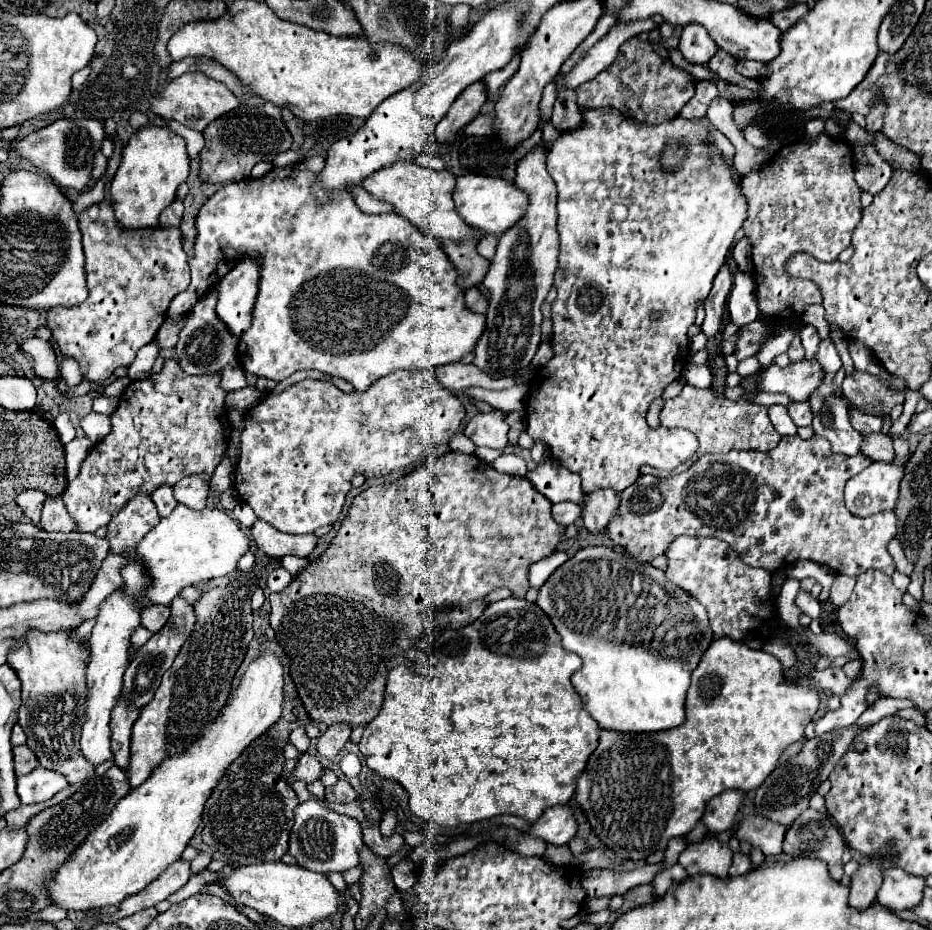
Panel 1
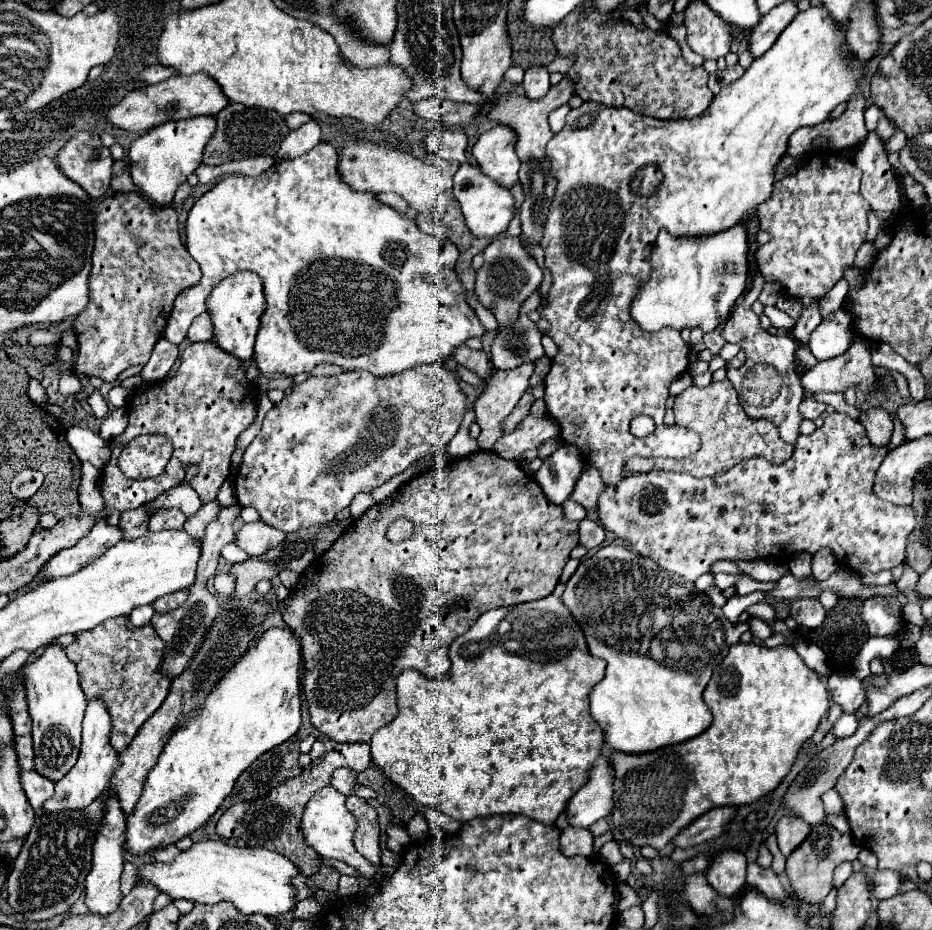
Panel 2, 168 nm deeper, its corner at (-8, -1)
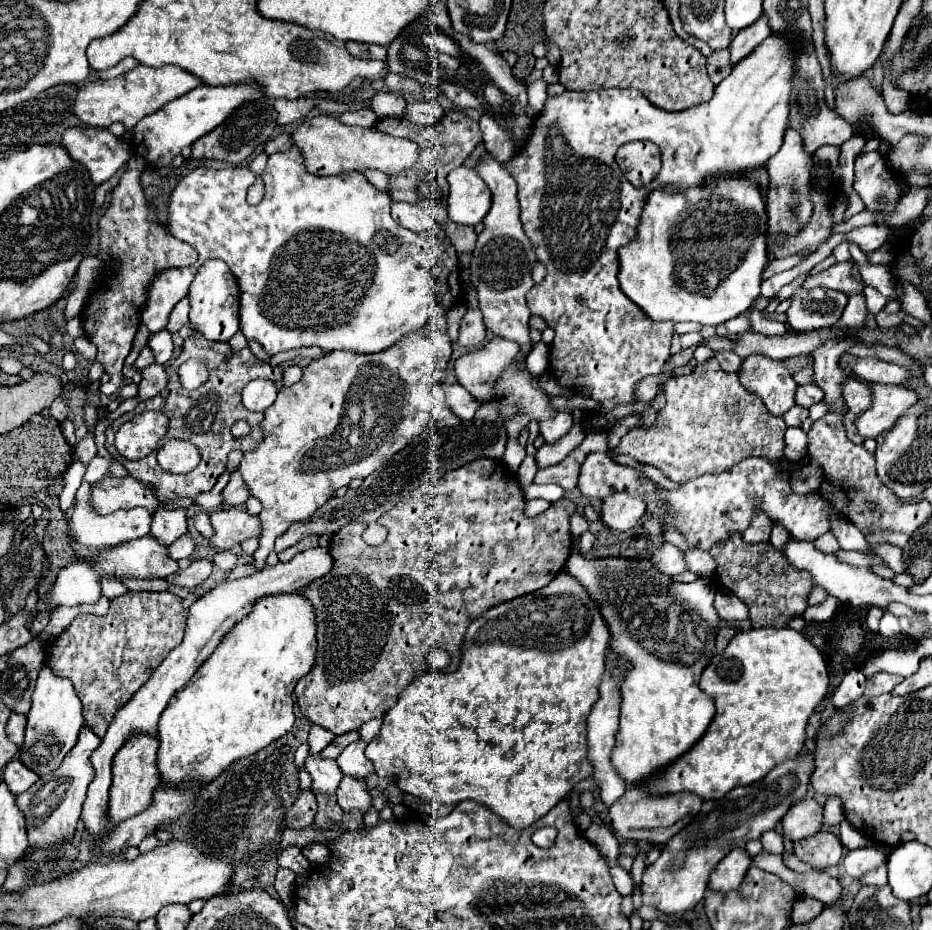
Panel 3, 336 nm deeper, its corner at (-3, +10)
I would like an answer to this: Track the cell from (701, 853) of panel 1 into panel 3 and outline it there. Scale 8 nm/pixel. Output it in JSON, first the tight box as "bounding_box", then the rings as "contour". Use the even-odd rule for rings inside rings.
{"bounding_box":[710,849,752,891],"contour":[[[732,849],[710,873],[710,889],[718,891],[730,891],[736,889],[742,883],[742,877],[746,875],[748,867],[752,865],[752,857],[746,853],[746,849]]]}

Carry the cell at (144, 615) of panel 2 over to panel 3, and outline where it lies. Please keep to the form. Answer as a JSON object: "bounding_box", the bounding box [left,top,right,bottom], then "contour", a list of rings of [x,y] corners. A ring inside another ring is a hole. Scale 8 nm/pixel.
{"bounding_box":[102,579,130,599],"contour":[[[104,579],[102,581],[102,593],[112,599],[112,597],[120,597],[124,593],[130,593],[130,589],[122,583],[122,581],[116,581],[116,579]]]}

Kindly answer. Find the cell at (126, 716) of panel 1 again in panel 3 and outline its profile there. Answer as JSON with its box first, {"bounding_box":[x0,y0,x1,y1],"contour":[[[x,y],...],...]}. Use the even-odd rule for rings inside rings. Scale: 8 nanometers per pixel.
{"bounding_box":[48,591,186,737],"contour":[[[130,591],[124,597],[112,598],[106,615],[78,615],[72,625],[48,645],[48,665],[56,675],[68,677],[74,683],[84,707],[86,725],[90,725],[98,737],[104,737],[116,711],[132,699],[166,655],[180,645],[184,625],[186,615],[178,595],[168,591]]]}

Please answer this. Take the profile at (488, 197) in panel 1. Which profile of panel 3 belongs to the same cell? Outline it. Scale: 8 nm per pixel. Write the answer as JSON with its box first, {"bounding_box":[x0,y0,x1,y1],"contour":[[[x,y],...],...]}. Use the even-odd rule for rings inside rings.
{"bounding_box":[448,167,492,225],"contour":[[[458,167],[448,175],[448,217],[460,225],[478,225],[492,207],[492,193],[474,169]]]}

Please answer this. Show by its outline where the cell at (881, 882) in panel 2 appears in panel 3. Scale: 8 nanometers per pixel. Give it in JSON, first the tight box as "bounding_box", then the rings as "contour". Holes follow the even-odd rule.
{"bounding_box":[842,847,886,879],"contour":[[[862,847],[856,851],[848,851],[842,865],[850,877],[860,879],[864,873],[886,865],[886,855],[876,847]]]}

